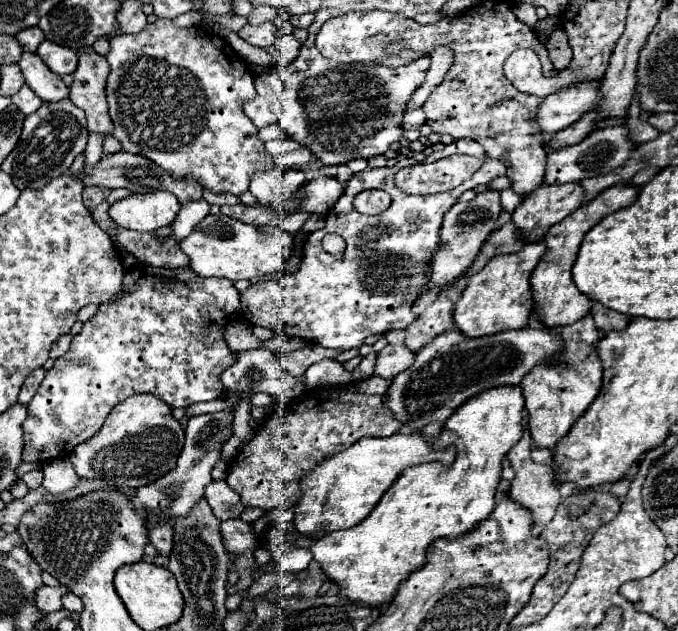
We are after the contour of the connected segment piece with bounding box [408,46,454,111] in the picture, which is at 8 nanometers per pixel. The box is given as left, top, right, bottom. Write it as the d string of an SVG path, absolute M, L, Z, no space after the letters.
M440 46L436 48L430 55L431 65L428 75L426 75L426 81L424 85L414 93L414 99L412 99L412 105L408 105L408 111L416 109L416 107L422 107L426 103L426 99L430 97L430 93L444 81L450 65L452 65L454 52L446 47Z

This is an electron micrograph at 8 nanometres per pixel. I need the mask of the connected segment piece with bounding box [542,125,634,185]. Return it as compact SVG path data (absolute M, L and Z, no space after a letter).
M624 125L592 131L580 145L570 145L548 153L548 165L546 165L546 175L542 185L562 185L570 181L582 181L586 177L594 177L600 173L610 173L616 167L620 167L626 159L630 159L632 151L634 145L630 143L628 129Z

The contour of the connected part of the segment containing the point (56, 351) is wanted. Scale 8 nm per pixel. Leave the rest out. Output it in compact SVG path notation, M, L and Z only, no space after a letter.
M62 335L62 337L58 337L58 341L54 341L54 345L52 345L52 349L50 349L50 359L62 357L62 355L68 351L70 341L72 341L72 335Z

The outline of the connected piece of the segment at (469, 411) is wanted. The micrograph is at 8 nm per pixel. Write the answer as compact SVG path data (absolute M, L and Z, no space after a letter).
M492 387L470 401L466 401L456 413L444 423L440 437L434 439L436 449L456 447L456 461L454 465L446 467L442 463L430 465L416 465L406 469L398 481L384 493L380 503L374 511L358 525L346 531L332 531L320 541L302 541L296 539L296 545L302 545L312 551L316 563L326 573L326 577L338 585L340 597L360 607L380 607L388 605L396 593L396 587L420 565L426 561L426 549L434 539L448 537L456 539L464 533L472 531L480 521L488 519L494 509L494 493L500 483L502 475L502 461L506 453L520 441L524 427L522 423L522 409L524 409L524 395L520 387Z

